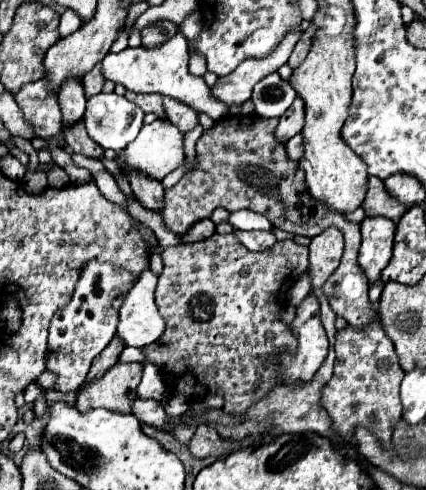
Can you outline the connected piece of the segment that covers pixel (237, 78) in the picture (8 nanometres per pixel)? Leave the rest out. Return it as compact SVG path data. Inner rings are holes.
M288 32L284 40L264 58L248 58L244 60L234 72L230 72L224 78L218 78L216 86L212 88L212 94L222 100L224 104L242 104L252 96L252 88L256 82L260 82L264 76L276 72L282 64L286 64L294 44L298 42L298 32Z

